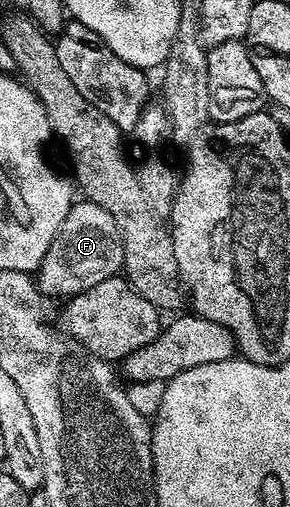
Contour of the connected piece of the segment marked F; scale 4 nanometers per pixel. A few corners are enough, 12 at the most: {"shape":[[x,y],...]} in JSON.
{"shape":[[74,202],[37,275],[70,299],[122,272],[114,217]]}

